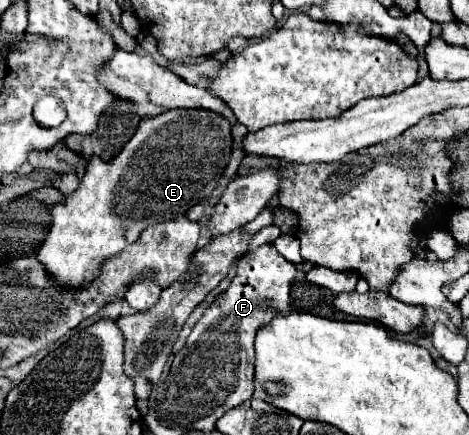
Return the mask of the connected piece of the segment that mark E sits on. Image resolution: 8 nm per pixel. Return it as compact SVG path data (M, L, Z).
M174 109L152 119L142 119L134 137L114 157L114 161L100 161L92 157L88 169L80 181L80 187L66 197L64 205L58 203L52 209L54 223L38 251L38 261L46 267L46 273L58 287L86 287L98 277L100 267L106 259L118 255L126 245L140 237L140 233L158 223L176 219L188 213L194 205L208 199L224 173L232 151L230 123L218 113L204 109Z

